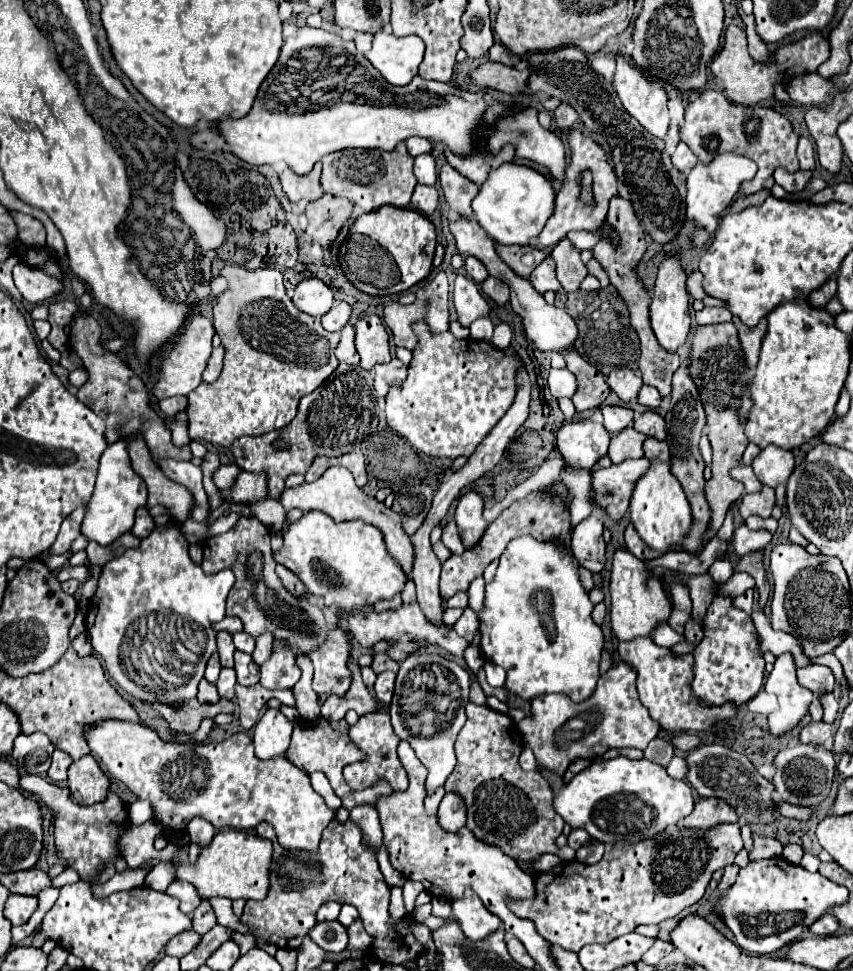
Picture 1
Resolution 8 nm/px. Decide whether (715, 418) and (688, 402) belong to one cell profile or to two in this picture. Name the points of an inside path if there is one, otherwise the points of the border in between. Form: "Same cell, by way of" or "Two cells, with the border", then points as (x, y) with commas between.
Two cells, with the border (687, 362), (689, 376), (693, 379), (693, 382), (697, 384), (699, 398), (700, 401), (702, 401), (704, 411), (706, 412), (706, 426), (704, 431)

